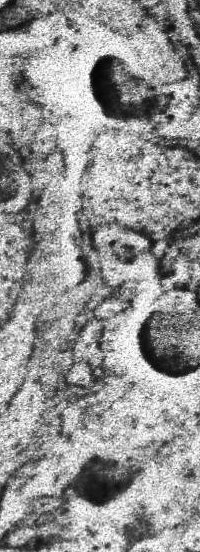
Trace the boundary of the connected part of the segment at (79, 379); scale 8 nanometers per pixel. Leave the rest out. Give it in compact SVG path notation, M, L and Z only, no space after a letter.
M78 359L72 369L68 371L68 385L76 385L76 387L86 387L92 379L94 379L94 371L90 369L90 365L82 359Z

